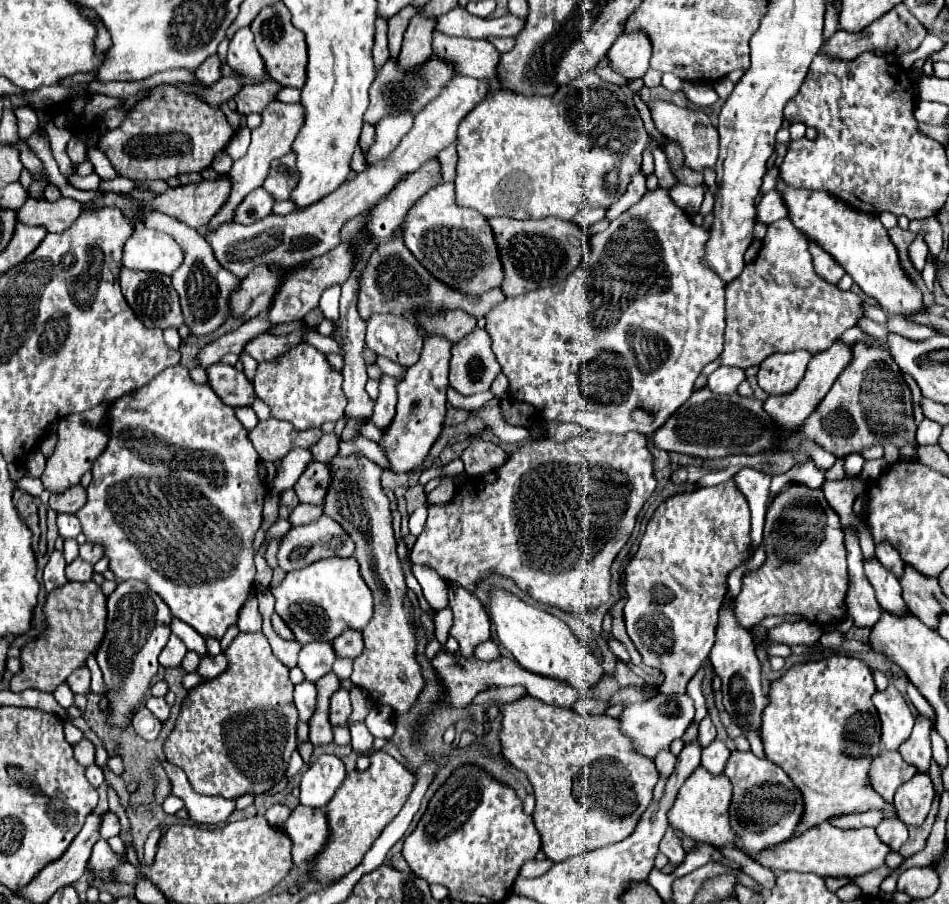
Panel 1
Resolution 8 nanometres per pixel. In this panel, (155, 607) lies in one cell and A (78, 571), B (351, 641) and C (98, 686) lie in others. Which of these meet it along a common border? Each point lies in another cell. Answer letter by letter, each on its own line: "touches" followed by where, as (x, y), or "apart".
A: apart
B: apart
C: touches (102, 674)

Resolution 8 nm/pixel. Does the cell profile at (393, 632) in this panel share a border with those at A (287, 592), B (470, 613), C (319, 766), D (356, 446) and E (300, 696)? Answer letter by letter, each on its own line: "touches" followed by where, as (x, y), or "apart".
A: touches (368, 587)
B: apart
C: apart
D: touches (365, 456)
E: apart

